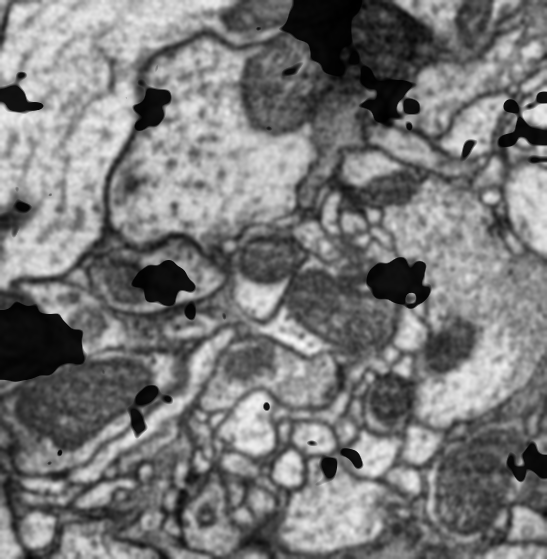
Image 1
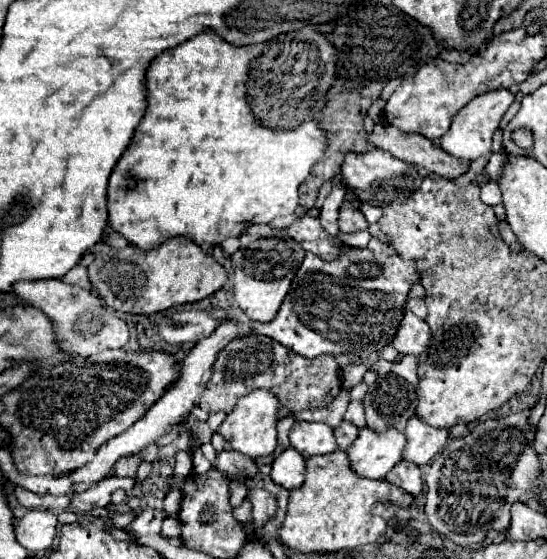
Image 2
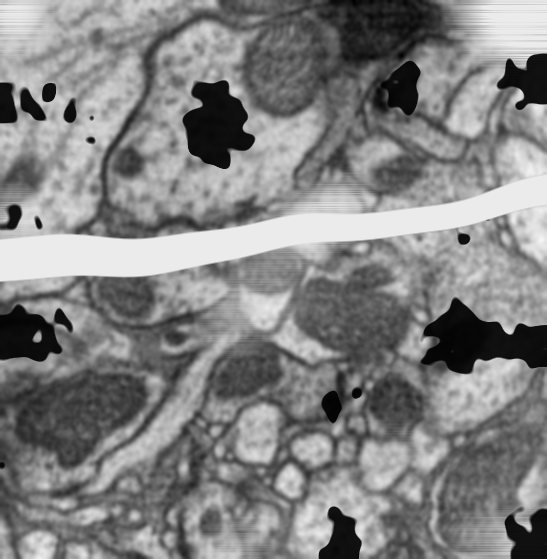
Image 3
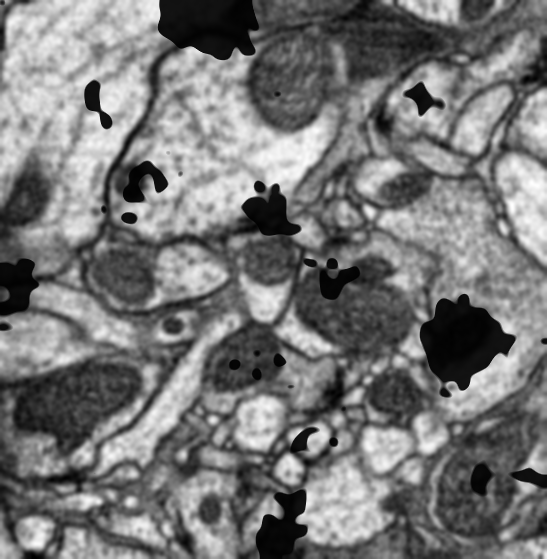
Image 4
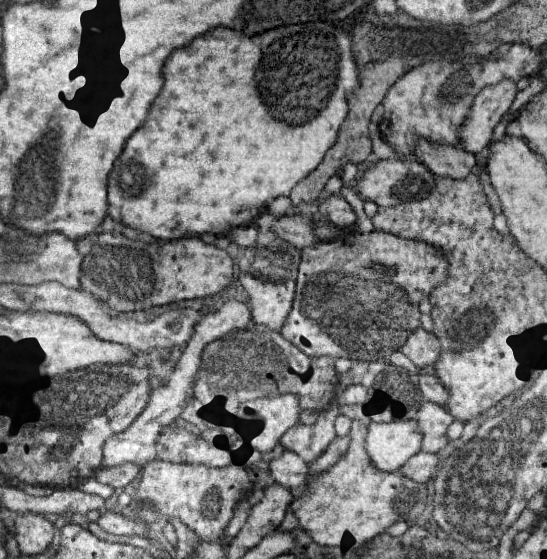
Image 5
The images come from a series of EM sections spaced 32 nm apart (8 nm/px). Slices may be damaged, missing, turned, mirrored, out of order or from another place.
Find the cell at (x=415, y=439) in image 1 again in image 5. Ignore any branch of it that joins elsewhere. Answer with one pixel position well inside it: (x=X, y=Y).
(x=434, y=420)

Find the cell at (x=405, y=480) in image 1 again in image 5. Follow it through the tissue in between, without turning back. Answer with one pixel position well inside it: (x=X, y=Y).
(x=422, y=468)

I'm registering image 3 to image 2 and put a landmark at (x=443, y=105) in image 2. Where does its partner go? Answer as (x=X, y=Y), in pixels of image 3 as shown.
(x=440, y=84)

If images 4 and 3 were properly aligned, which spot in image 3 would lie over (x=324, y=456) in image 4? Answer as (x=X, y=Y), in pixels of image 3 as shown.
(x=326, y=469)

